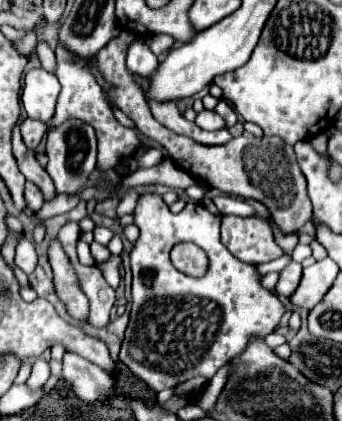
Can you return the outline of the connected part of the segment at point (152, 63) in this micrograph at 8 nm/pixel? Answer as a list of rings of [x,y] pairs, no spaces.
[[[134,42],[128,48],[128,60],[126,60],[128,70],[134,76],[150,76],[154,72],[154,68],[158,66],[158,58],[156,54],[148,48],[146,42]]]

